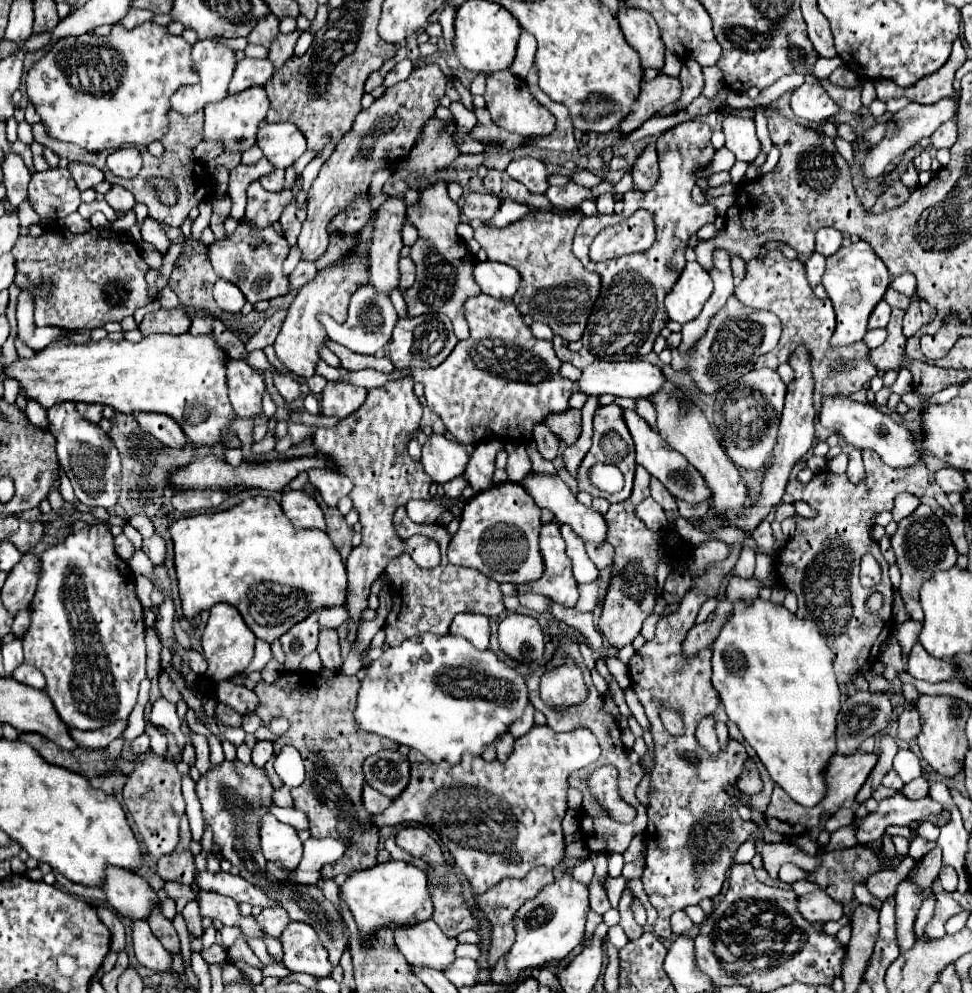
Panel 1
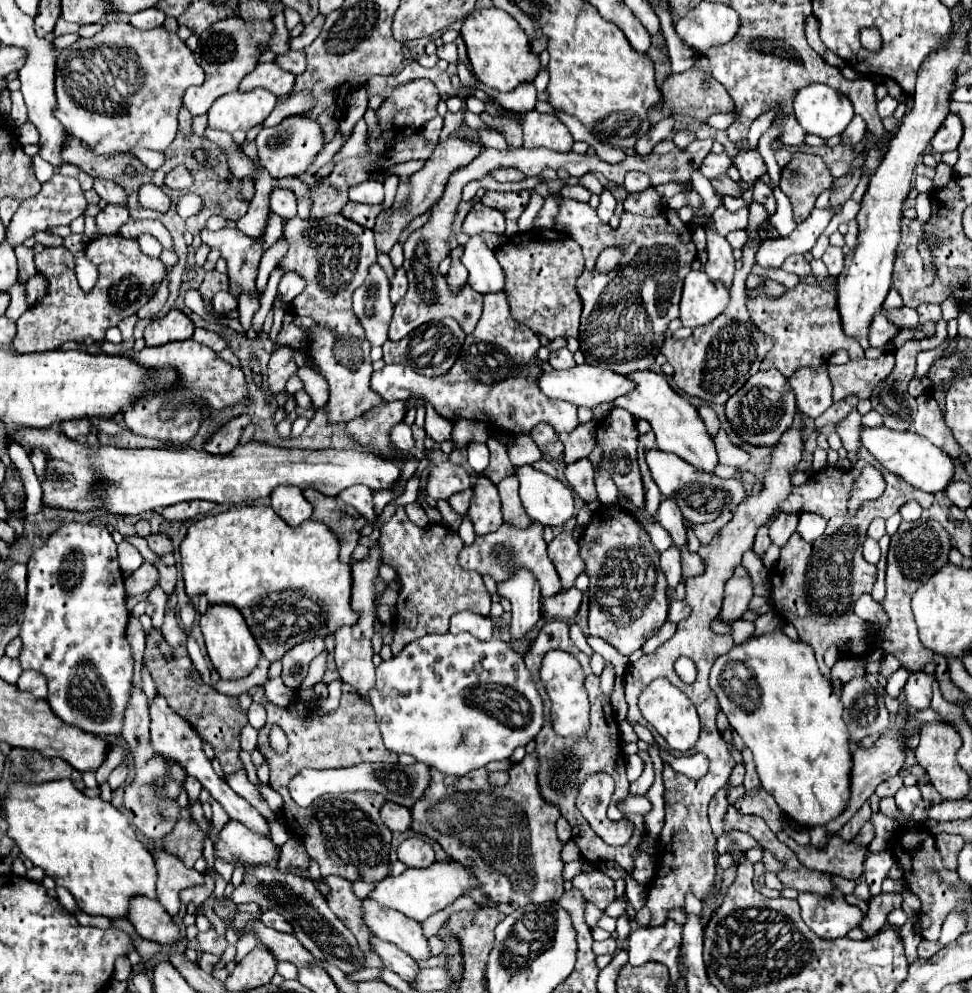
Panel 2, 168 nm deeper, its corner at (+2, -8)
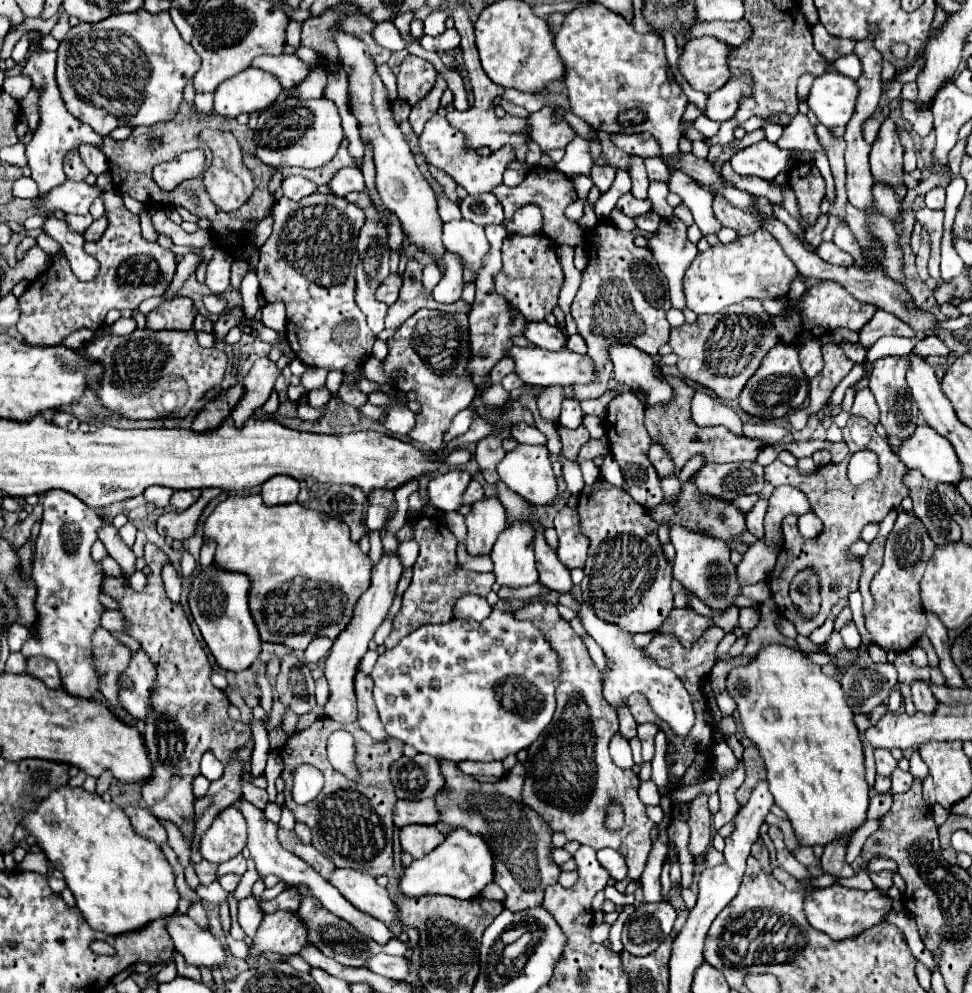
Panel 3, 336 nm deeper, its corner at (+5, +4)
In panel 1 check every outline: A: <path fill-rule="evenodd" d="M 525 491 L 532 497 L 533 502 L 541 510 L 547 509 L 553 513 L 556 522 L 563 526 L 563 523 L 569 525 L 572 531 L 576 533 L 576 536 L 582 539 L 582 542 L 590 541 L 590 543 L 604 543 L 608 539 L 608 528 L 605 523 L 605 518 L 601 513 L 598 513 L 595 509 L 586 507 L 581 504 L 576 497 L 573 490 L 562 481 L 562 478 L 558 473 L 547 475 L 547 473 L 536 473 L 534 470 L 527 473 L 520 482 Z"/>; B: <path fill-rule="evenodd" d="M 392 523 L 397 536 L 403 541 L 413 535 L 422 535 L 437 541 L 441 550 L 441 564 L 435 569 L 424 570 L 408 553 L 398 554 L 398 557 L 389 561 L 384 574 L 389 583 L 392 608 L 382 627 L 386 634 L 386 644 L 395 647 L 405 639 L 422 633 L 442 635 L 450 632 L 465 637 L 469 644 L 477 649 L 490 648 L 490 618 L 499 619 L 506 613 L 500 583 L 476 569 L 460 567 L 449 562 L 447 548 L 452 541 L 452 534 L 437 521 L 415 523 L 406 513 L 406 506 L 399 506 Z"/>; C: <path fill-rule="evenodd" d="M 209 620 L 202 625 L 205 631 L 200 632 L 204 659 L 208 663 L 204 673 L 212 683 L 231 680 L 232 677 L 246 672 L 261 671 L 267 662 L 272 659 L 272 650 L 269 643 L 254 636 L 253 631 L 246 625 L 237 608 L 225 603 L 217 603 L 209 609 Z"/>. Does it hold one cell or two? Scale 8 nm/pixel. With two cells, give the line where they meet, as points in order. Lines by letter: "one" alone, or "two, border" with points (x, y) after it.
A: one
B: two, border (490, 617), (479, 612), (459, 612), (450, 623), (450, 631)
C: two, border (257, 638), (253, 649), (253, 656), (246, 667), (246, 671)

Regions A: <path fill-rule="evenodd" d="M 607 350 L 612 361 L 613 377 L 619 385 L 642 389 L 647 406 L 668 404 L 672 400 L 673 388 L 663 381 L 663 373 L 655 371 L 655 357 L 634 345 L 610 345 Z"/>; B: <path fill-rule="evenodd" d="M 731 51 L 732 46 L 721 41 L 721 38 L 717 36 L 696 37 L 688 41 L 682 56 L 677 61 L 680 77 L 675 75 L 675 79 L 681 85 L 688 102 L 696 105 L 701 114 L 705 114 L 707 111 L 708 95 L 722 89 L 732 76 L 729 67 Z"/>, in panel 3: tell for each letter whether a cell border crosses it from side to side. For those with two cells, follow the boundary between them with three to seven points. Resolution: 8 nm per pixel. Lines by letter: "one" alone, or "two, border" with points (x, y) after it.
A: one
B: two, border (680, 72), (690, 86), (707, 95)

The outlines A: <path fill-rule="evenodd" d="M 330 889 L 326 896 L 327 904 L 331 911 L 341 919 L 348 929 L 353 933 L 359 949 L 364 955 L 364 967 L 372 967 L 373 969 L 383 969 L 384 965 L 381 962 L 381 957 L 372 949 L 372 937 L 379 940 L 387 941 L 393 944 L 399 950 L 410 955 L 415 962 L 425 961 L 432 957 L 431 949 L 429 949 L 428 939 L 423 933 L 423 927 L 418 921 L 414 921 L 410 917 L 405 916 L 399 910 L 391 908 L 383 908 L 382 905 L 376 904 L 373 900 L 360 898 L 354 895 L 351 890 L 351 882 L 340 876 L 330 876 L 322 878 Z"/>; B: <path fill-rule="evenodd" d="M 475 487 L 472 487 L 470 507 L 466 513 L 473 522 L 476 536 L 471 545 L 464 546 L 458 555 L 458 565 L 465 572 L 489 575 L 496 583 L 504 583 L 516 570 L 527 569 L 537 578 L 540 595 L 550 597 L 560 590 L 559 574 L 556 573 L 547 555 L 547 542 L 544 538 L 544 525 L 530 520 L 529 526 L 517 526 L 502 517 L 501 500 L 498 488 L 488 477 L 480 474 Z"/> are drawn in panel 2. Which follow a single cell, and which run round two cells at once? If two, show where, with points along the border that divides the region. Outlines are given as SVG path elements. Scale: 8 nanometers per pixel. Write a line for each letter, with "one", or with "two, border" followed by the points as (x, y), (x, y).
A: two, border (363, 900), (363, 917), (374, 935)
B: two, border (503, 519), (494, 530), (476, 535)

